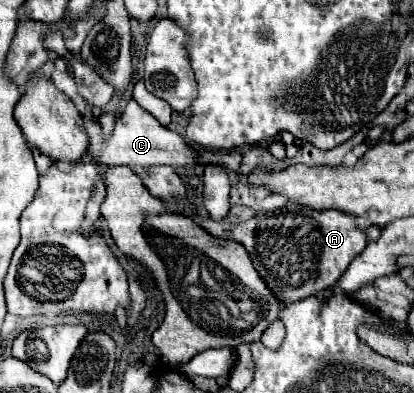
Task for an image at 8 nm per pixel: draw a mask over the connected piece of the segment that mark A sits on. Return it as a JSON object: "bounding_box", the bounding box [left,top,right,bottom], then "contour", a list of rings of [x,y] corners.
{"bounding_box":[190,206,368,304],"contour":[[[286,206],[272,214],[254,216],[240,224],[214,220],[196,212],[190,216],[212,236],[232,238],[240,242],[248,250],[260,278],[282,304],[298,302],[334,286],[346,272],[348,264],[366,248],[368,242],[364,230],[356,224],[356,220],[336,210],[308,212],[304,208]]]}

